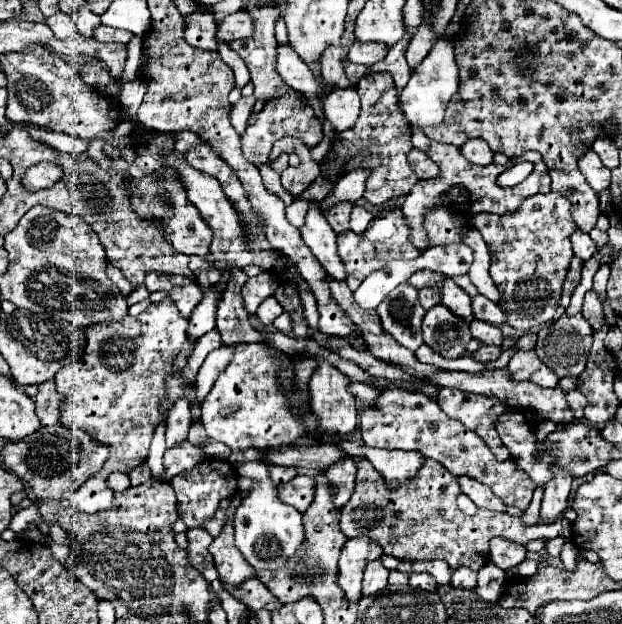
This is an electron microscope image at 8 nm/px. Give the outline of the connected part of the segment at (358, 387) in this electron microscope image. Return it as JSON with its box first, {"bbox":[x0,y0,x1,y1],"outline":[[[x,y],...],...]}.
{"bbox":[350,380,382,406],"outline":[[[350,380],[350,394],[354,394],[358,402],[368,406],[368,404],[374,404],[374,400],[378,398],[378,394],[382,394],[382,390],[374,388],[374,384],[368,384],[368,382]]]}

